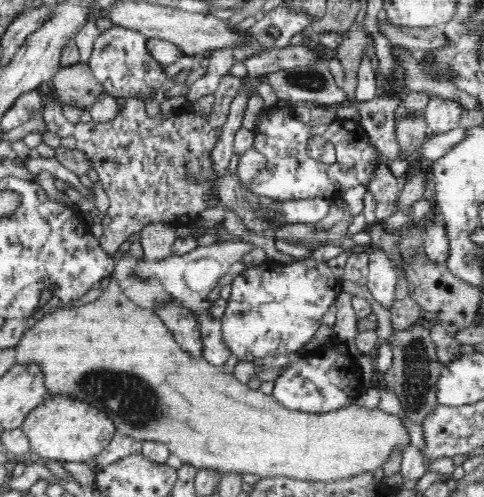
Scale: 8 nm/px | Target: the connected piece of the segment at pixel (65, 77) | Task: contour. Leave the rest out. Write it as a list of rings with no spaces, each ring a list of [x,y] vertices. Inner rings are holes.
[[[87,64],[61,67],[52,77],[52,84],[54,97],[68,106],[89,108],[94,102],[109,96]]]

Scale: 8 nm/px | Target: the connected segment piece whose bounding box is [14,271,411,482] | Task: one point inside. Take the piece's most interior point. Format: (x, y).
(208, 418)

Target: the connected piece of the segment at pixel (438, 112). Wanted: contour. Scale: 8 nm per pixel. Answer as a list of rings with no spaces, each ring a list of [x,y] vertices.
[[[436,95],[428,101],[423,115],[432,134],[438,135],[461,127],[460,122],[466,112],[467,108],[458,102]]]

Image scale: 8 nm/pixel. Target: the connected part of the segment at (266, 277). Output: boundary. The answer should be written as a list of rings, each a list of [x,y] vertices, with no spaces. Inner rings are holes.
[[[314,259],[288,264],[267,260],[246,267],[231,282],[231,295],[220,318],[224,342],[238,360],[248,362],[298,352],[323,324],[322,316],[341,293],[341,282],[326,261]]]

